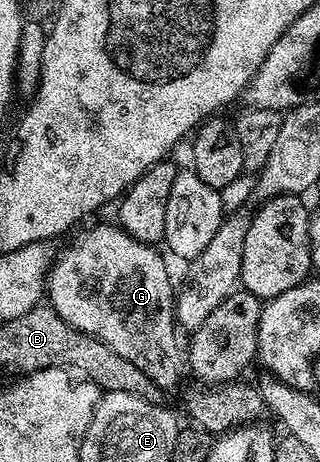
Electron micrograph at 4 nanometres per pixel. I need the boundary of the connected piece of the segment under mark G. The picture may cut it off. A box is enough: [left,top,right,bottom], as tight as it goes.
[45,222,185,389]

